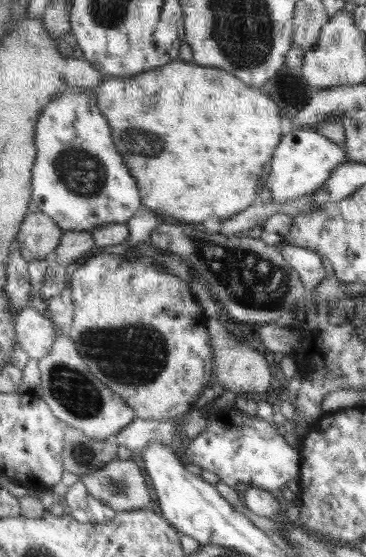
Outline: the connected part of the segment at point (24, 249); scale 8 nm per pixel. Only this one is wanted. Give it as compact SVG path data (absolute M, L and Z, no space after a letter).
M40 210L31 212L29 217L21 223L20 233L16 241L22 257L27 261L44 260L60 245L62 231L55 219Z

